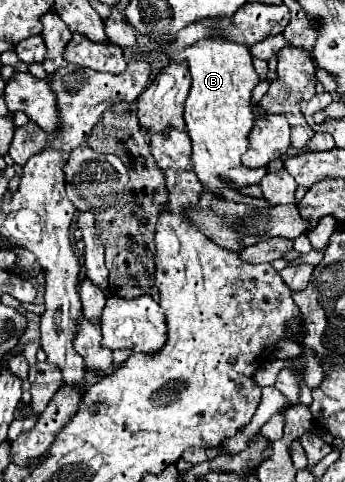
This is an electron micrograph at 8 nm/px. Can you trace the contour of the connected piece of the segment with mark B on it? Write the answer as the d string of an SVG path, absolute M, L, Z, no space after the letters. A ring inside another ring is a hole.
M209 36L187 46L187 50L175 54L171 60L187 62L191 72L191 90L185 102L185 124L193 140L191 160L199 180L211 194L217 194L217 190L239 190L259 184L267 170L241 166L241 154L249 146L249 132L253 128L251 94L259 84L259 76L251 64L249 46L237 44L225 36ZM221 176L229 178L231 184L219 180Z

